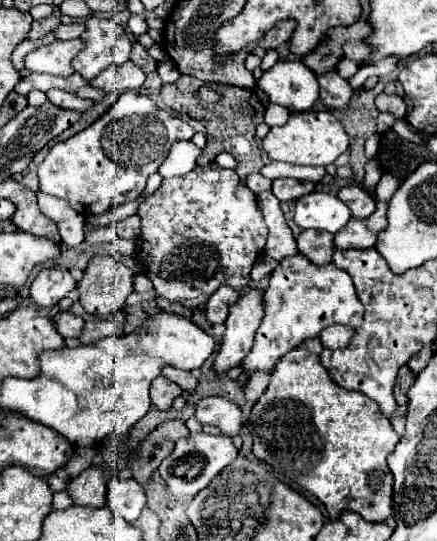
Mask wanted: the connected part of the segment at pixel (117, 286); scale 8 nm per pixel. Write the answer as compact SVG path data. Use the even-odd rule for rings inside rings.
M94 256L78 284L80 304L88 314L114 314L132 294L134 272L112 256Z

